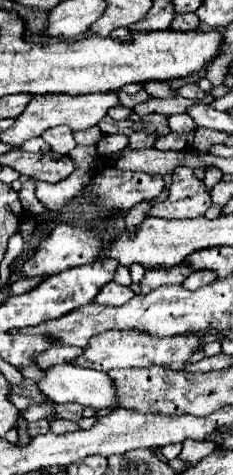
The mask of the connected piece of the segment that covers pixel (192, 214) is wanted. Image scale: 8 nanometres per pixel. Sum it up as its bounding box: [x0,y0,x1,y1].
[149,166,211,218]

